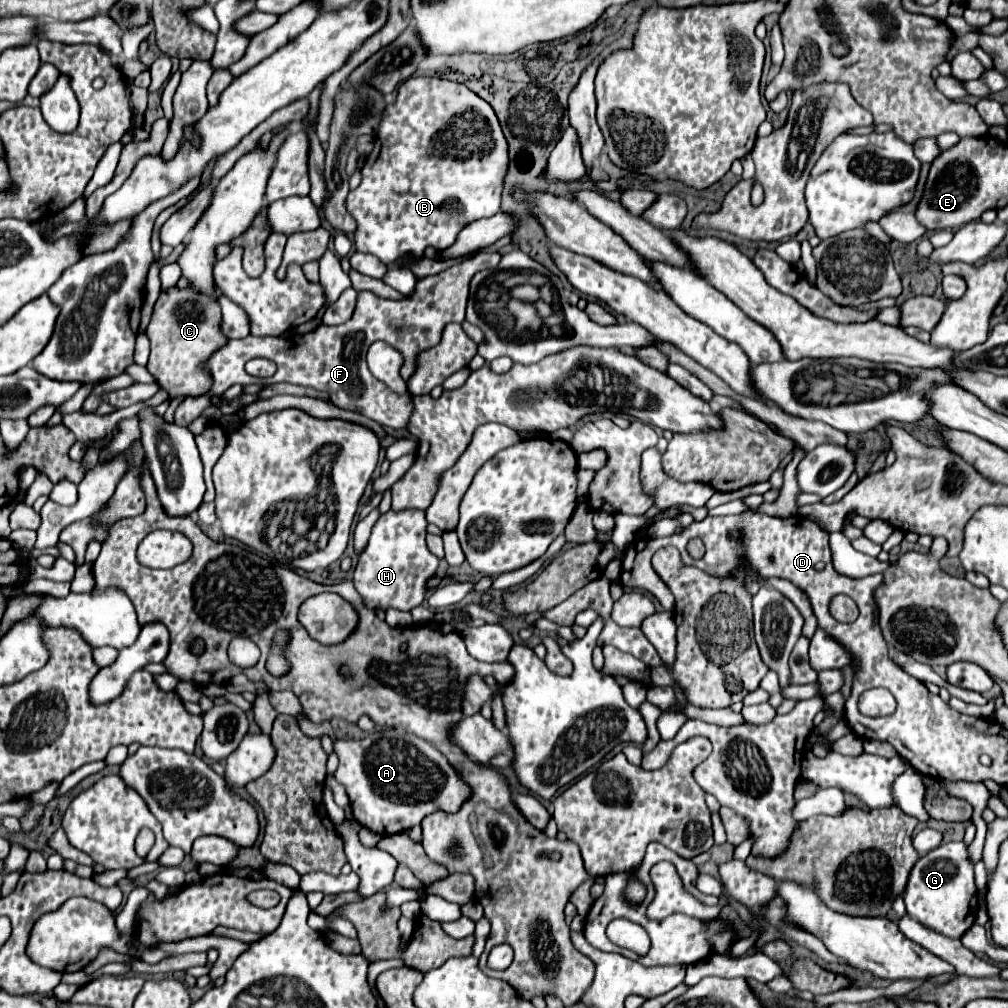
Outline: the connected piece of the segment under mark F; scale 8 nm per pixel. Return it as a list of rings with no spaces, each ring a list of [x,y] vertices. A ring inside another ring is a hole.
[[[478,254],[474,258],[468,258],[440,274],[426,276],[418,280],[416,292],[406,300],[382,300],[372,292],[360,292],[356,310],[352,318],[340,326],[324,326],[320,324],[316,330],[306,334],[294,334],[292,338],[274,338],[274,336],[246,336],[242,340],[228,340],[222,348],[218,348],[210,358],[204,362],[204,368],[210,372],[212,388],[202,396],[184,396],[184,400],[178,404],[174,412],[174,424],[178,426],[190,426],[206,408],[212,406],[210,396],[222,396],[230,386],[234,384],[278,384],[278,382],[290,382],[298,386],[310,386],[318,392],[326,392],[330,402],[344,410],[360,412],[380,426],[388,428],[406,428],[408,418],[412,414],[412,402],[406,396],[396,396],[382,380],[374,378],[372,372],[366,366],[366,352],[372,342],[384,340],[392,348],[396,348],[404,364],[400,368],[400,376],[404,380],[410,378],[414,372],[416,354],[436,346],[442,336],[442,328],[448,322],[462,322],[466,312],[466,300],[470,290],[470,280],[476,272],[486,270],[490,266],[500,264],[500,254]],[[252,358],[268,358],[276,362],[278,370],[272,378],[256,378],[250,376],[244,370],[244,364]]]

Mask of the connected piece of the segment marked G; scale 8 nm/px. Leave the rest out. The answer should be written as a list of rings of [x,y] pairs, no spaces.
[[[962,840],[948,842],[922,856],[910,872],[904,904],[908,916],[914,916],[914,920],[926,924],[926,928],[934,928],[934,932],[942,932],[946,938],[960,940],[976,922],[978,912],[978,888],[974,884],[974,864],[968,854],[968,844]]]

